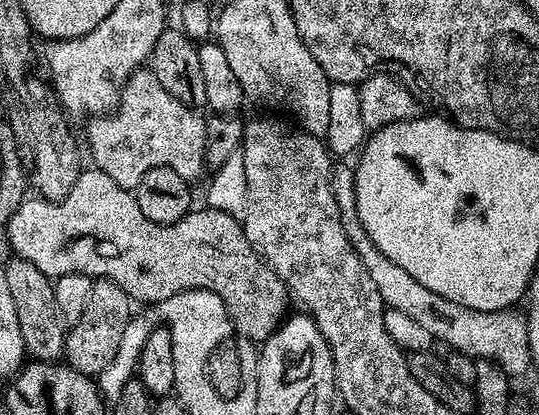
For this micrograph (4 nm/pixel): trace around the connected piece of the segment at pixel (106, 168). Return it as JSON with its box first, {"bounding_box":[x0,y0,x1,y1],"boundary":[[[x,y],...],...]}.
{"bounding_box":[87,68,207,191],"boundary":[[[149,68],[134,70],[119,93],[116,109],[96,117],[87,130],[94,169],[113,176],[117,184],[134,191],[149,168],[173,168],[177,176],[194,183],[205,171],[205,128],[207,123],[198,109],[181,104],[161,88]]]}

